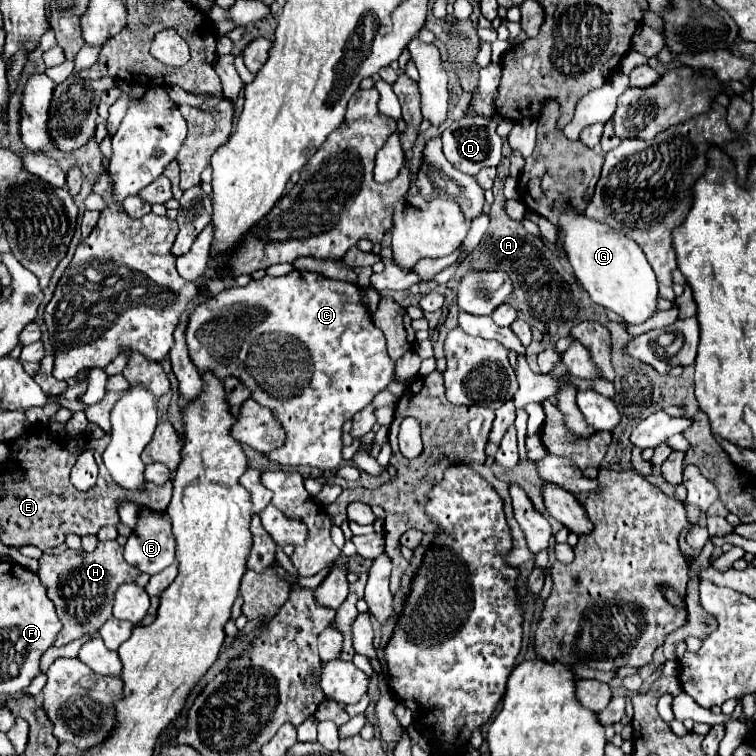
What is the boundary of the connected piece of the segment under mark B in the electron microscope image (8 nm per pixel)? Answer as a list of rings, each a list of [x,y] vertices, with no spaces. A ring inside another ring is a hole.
[[[147,510],[139,514],[139,524],[125,544],[125,560],[145,574],[161,572],[175,560],[175,536],[171,532],[171,524],[163,518],[163,512]]]

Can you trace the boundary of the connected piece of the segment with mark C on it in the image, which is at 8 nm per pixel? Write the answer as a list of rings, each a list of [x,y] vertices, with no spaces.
[[[293,270],[293,272],[279,276],[279,278],[263,276],[261,280],[251,280],[243,288],[231,286],[231,288],[223,290],[221,294],[213,296],[209,302],[199,304],[189,318],[187,346],[189,346],[189,356],[191,356],[193,364],[199,368],[199,372],[209,370],[221,380],[227,376],[235,376],[251,390],[251,398],[257,404],[271,408],[275,420],[279,420],[283,430],[285,430],[285,442],[283,442],[283,446],[279,446],[277,450],[271,450],[267,454],[269,460],[273,460],[277,464],[285,464],[285,466],[315,466],[319,470],[329,470],[329,472],[337,470],[343,462],[341,436],[343,436],[345,420],[351,420],[353,414],[357,414],[361,408],[371,404],[373,398],[393,382],[393,368],[395,368],[395,364],[389,358],[387,348],[385,348],[385,336],[383,336],[383,332],[379,332],[379,328],[375,328],[373,318],[361,300],[361,288],[357,284],[343,284],[341,280],[331,280],[331,278],[319,276],[317,272],[307,272],[307,270]]]

